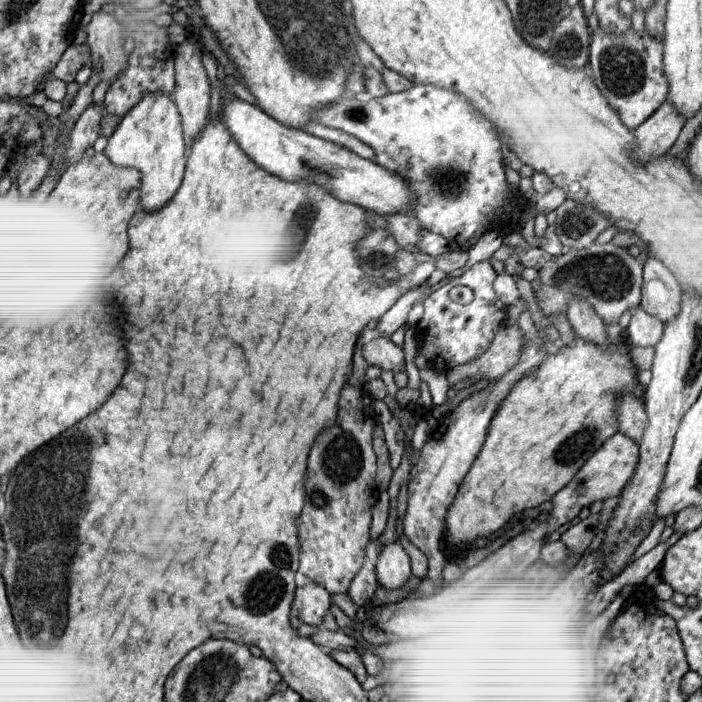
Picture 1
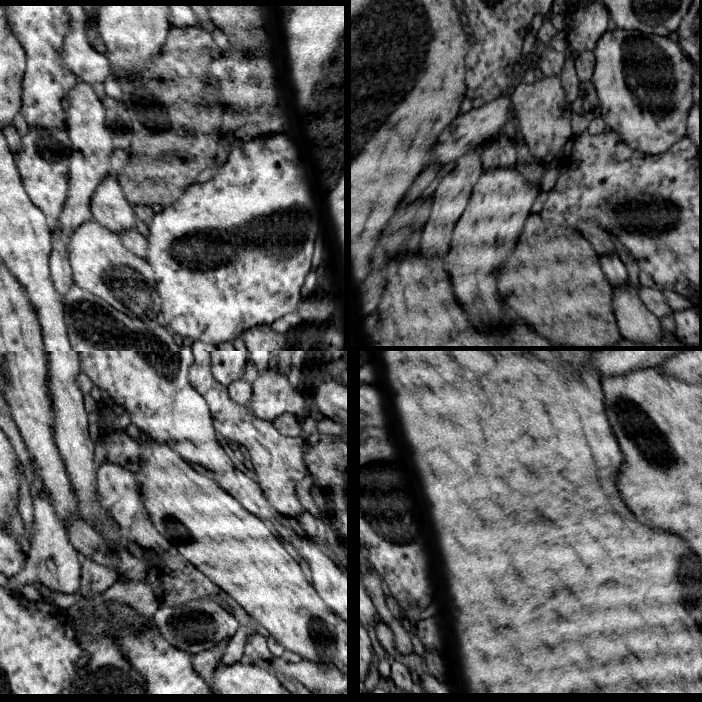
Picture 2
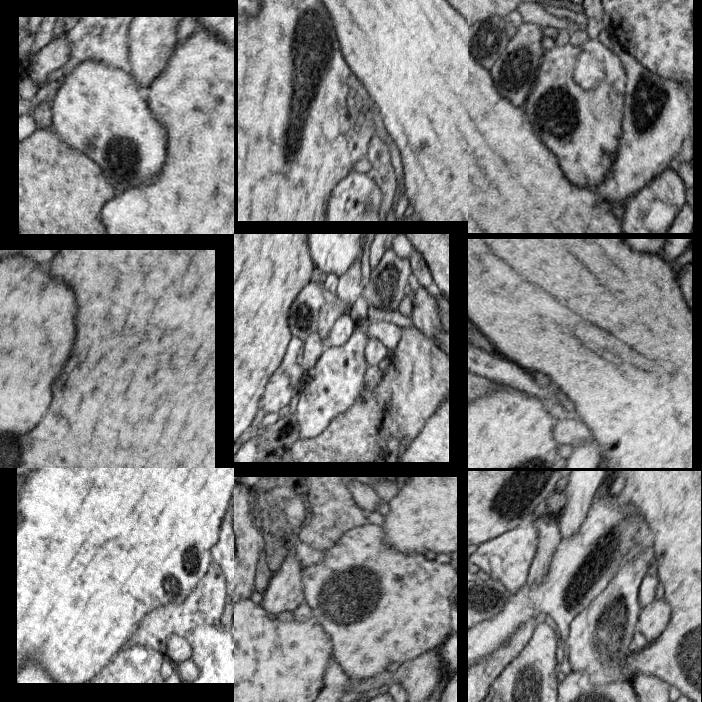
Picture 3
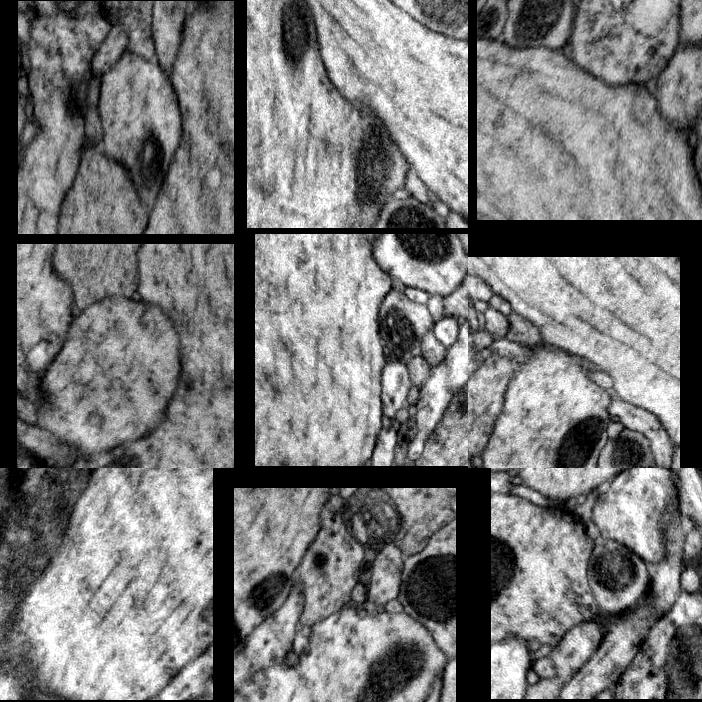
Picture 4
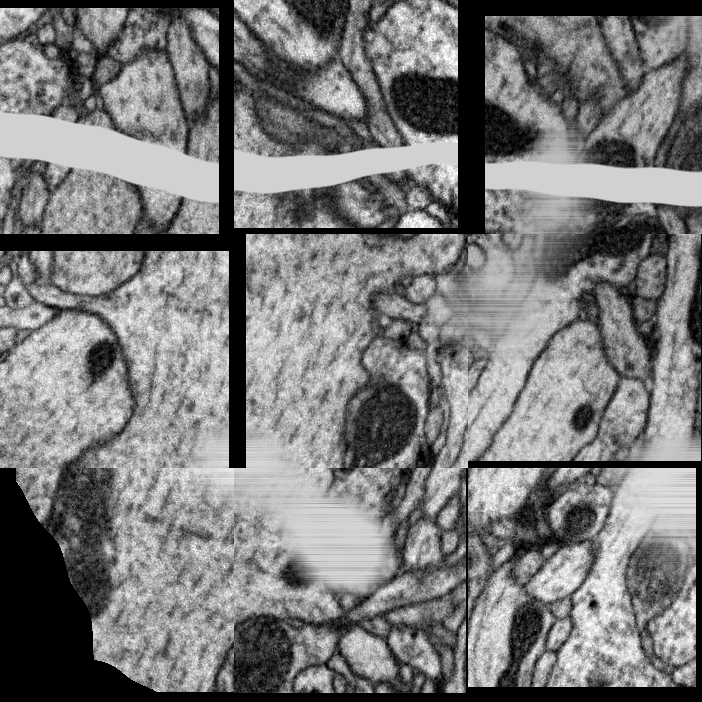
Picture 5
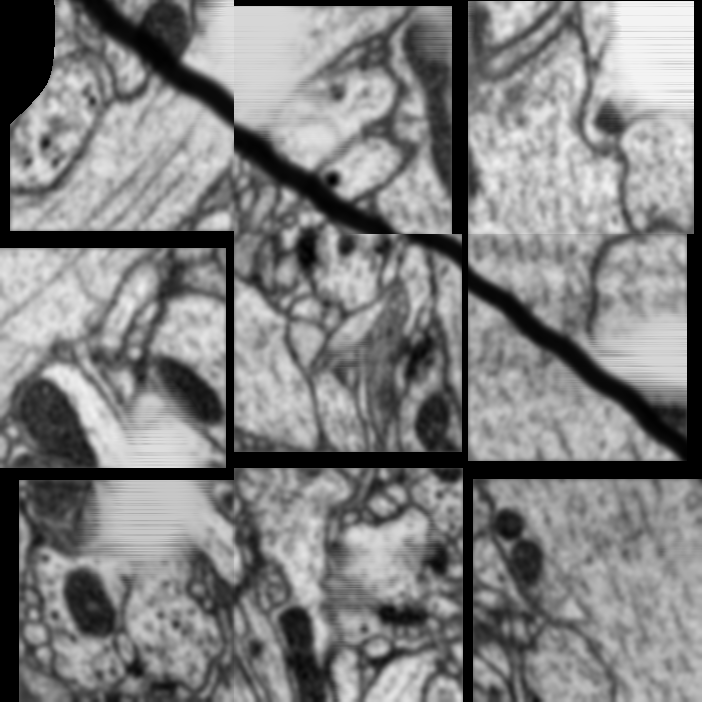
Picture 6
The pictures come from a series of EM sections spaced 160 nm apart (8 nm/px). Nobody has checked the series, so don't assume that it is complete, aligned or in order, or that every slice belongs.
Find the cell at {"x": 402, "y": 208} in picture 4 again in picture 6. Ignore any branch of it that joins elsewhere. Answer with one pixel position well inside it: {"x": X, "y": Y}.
{"x": 367, "y": 165}

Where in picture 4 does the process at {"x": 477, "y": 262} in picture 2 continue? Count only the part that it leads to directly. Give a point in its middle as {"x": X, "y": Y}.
{"x": 139, "y": 111}

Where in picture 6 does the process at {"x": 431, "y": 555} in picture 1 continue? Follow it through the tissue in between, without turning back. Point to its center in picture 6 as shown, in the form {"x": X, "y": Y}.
{"x": 342, "y": 429}

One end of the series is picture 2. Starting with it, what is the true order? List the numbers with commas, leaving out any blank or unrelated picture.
2, 5, 1, 6, 3, 4

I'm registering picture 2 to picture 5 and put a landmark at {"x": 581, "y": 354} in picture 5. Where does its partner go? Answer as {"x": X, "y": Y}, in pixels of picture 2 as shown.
{"x": 147, "y": 456}

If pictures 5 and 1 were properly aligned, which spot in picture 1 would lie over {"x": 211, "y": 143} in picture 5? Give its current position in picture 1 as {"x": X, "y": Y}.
{"x": 197, "y": 205}

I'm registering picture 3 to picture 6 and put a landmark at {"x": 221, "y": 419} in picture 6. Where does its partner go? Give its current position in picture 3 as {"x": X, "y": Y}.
{"x": 475, "y": 522}

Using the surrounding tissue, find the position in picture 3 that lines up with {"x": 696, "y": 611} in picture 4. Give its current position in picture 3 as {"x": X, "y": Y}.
{"x": 543, "y": 651}

